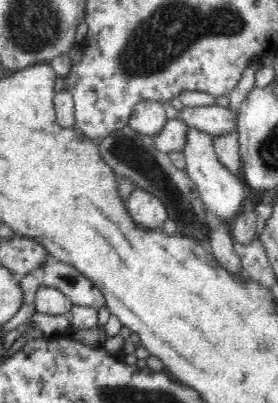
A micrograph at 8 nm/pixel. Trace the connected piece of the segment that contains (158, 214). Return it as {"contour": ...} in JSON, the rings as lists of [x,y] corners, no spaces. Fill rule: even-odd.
{"contour":[[[138,186],[131,190],[126,206],[133,222],[143,228],[161,228],[168,217],[165,204],[157,196]]]}

